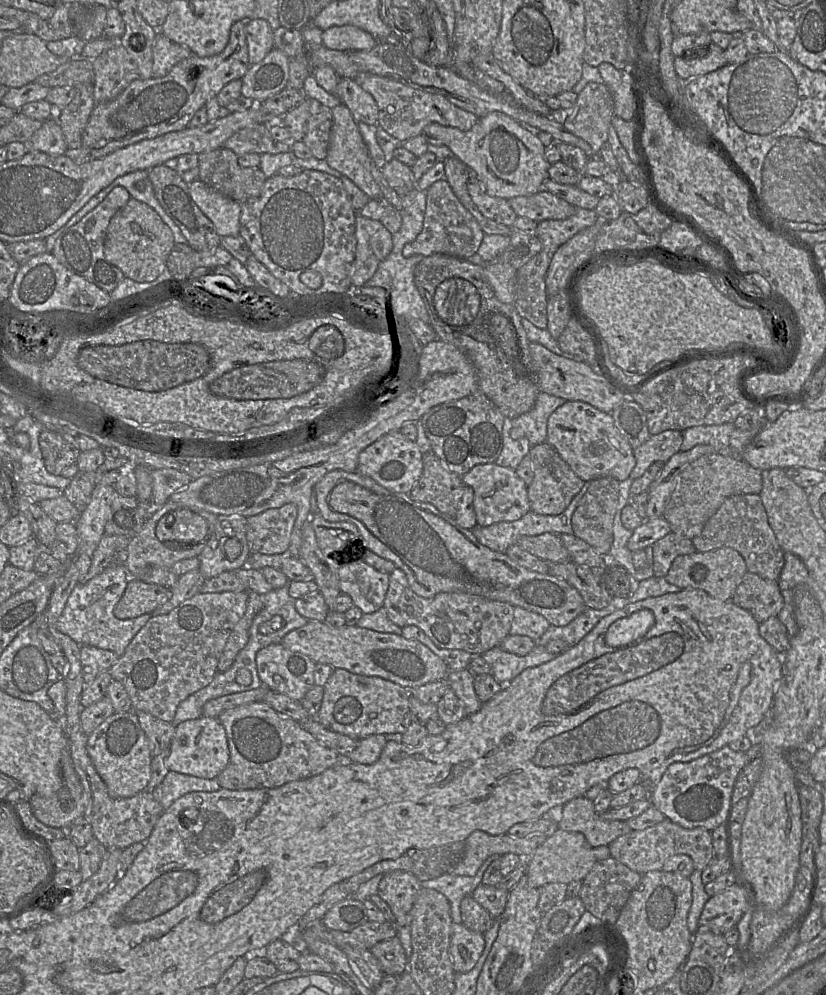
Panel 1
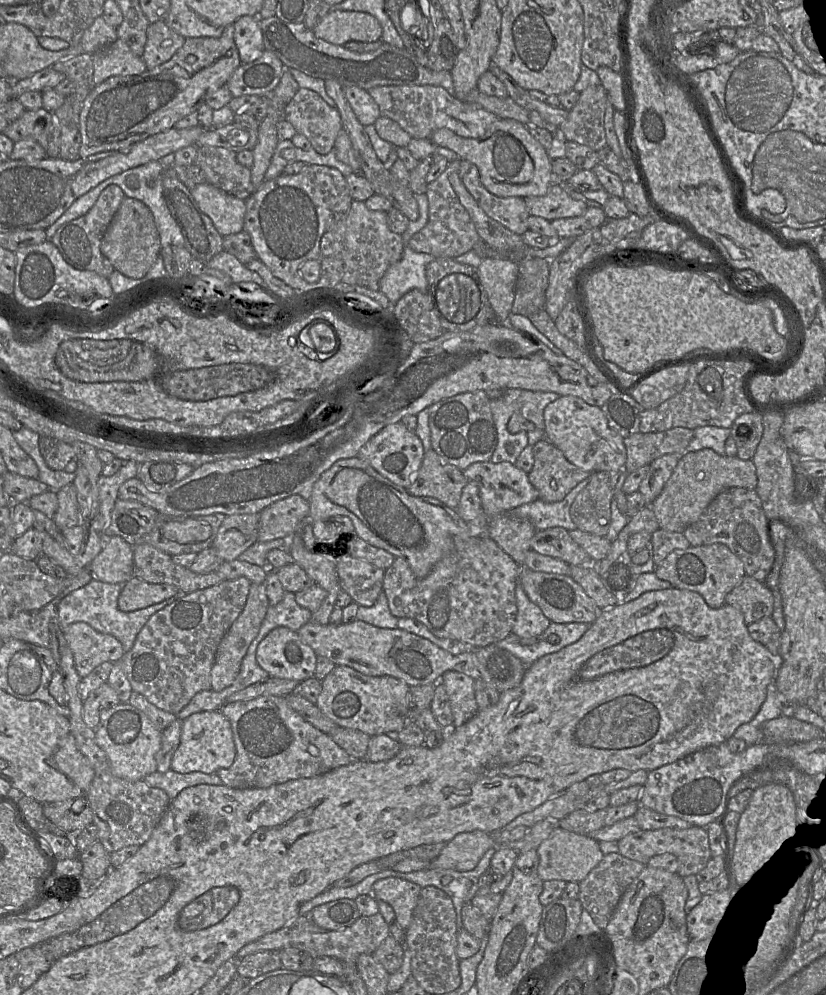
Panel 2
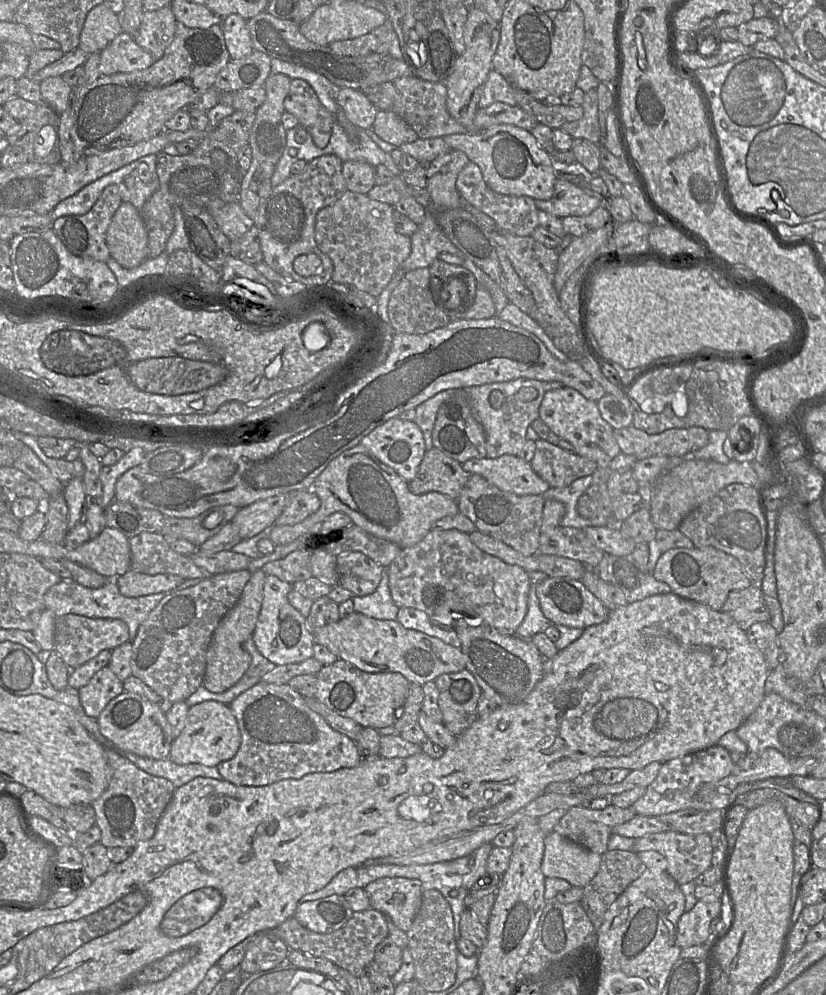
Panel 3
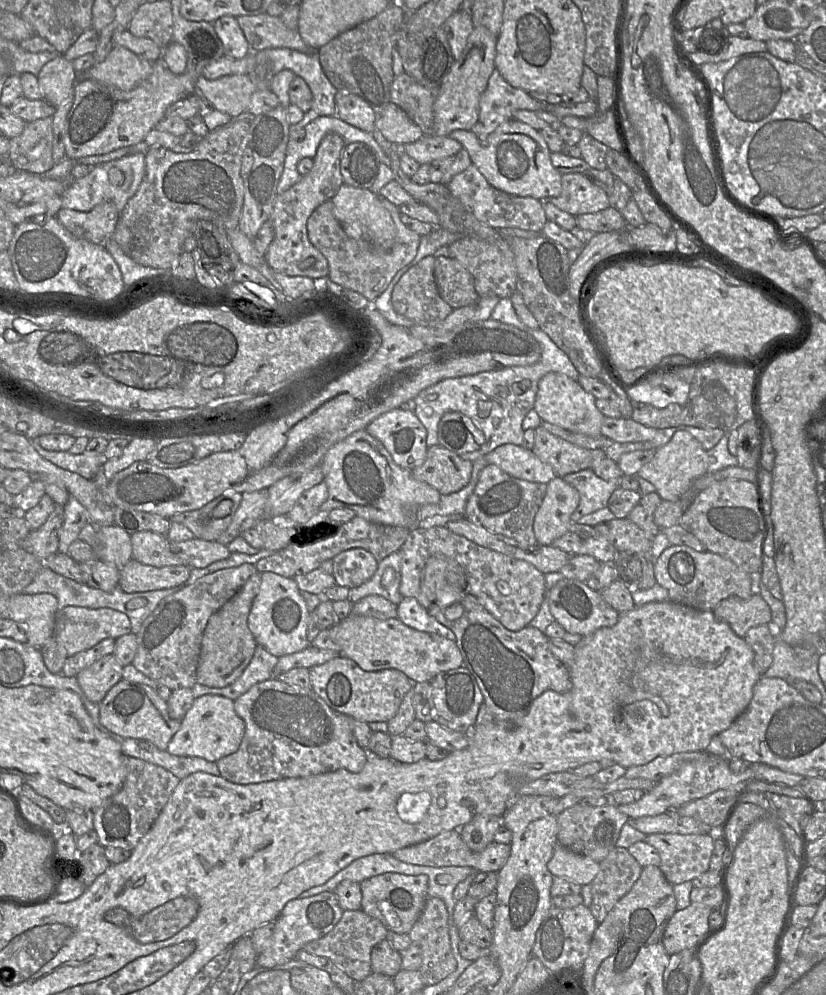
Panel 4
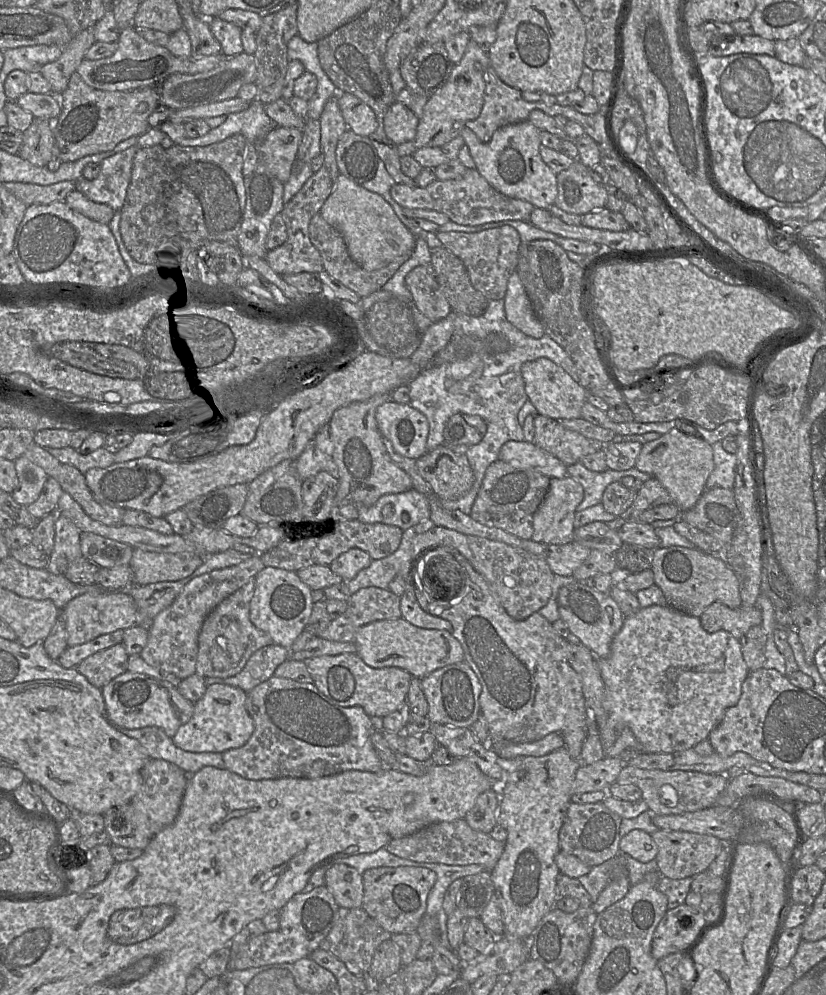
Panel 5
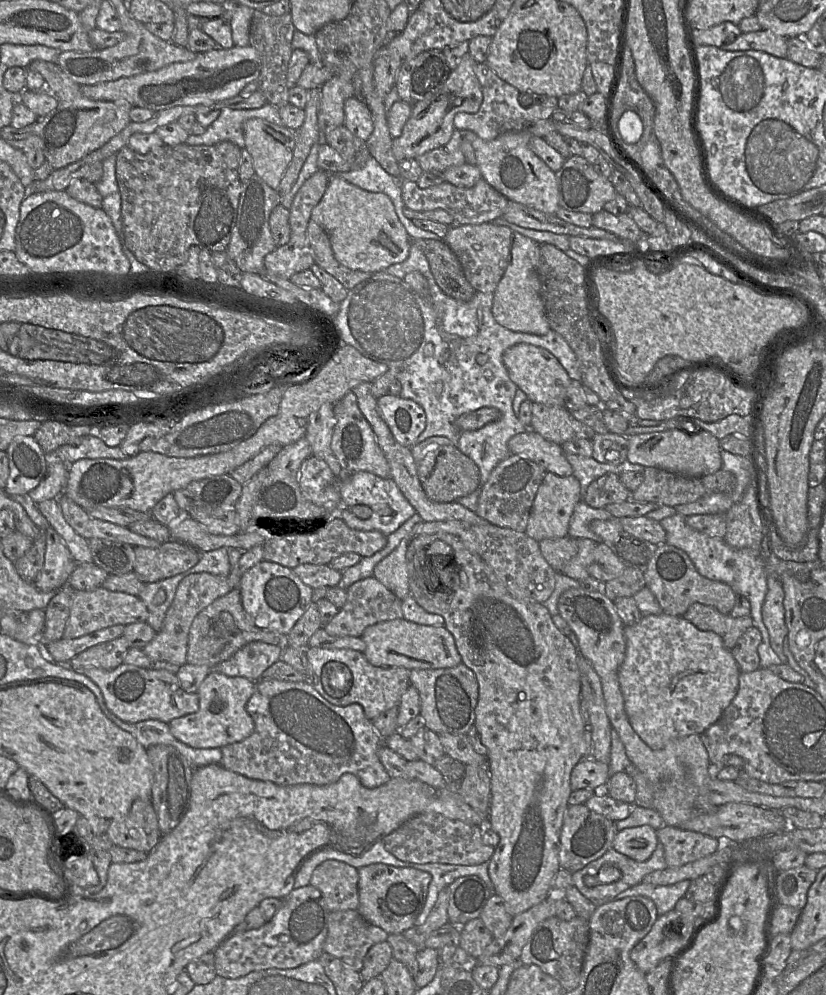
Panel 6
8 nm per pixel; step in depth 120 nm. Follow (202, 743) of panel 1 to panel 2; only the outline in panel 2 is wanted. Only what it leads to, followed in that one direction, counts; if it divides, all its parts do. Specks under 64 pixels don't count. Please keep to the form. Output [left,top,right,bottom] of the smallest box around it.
[170,710,236,774]

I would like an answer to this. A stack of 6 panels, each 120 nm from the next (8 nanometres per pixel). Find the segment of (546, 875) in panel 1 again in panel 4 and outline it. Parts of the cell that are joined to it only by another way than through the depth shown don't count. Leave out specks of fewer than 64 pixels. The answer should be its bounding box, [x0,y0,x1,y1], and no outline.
[547,844,600,886]

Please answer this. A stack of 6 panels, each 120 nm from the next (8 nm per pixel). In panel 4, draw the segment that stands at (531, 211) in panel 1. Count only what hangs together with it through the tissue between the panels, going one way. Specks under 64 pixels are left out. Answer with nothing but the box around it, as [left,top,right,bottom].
[547,173,610,216]

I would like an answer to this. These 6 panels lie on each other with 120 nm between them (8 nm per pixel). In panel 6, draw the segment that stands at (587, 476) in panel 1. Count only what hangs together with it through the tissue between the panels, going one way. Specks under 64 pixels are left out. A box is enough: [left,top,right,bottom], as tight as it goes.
[502,343,571,406]

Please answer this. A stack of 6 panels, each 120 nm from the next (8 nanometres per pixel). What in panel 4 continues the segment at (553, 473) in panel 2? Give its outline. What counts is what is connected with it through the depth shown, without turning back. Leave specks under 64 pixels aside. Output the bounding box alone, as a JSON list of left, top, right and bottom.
[532,425,606,477]

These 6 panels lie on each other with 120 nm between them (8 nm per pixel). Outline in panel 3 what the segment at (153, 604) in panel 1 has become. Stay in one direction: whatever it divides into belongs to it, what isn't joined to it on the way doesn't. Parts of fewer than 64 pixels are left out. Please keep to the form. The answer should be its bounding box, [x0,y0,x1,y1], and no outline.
[115,569,184,598]

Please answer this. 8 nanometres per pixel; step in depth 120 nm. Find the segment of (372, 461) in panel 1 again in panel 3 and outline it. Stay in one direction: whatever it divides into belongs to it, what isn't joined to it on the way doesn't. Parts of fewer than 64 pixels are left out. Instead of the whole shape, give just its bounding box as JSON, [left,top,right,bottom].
[360,417,426,483]

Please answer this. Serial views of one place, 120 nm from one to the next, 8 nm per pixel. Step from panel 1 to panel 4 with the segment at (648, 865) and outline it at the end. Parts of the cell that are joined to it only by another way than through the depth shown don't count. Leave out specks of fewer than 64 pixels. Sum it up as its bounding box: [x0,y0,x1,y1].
[644,834,715,885]

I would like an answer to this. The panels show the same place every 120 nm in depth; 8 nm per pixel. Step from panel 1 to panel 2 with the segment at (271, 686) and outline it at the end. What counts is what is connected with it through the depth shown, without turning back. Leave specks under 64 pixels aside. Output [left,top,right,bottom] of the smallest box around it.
[256,627,314,682]

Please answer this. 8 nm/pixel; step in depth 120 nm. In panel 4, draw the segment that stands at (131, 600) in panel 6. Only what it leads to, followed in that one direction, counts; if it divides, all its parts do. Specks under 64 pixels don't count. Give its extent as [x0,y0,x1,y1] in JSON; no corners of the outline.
[54,606,131,656]

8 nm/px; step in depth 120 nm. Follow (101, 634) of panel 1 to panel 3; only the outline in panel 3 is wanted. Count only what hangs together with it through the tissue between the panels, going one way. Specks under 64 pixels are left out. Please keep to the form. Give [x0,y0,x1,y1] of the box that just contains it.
[44,579,202,641]

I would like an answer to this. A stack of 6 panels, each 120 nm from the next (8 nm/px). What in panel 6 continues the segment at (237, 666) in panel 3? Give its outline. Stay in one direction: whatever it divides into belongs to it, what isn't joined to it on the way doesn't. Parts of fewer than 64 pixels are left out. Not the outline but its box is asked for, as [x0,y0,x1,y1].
[187,588,285,668]

